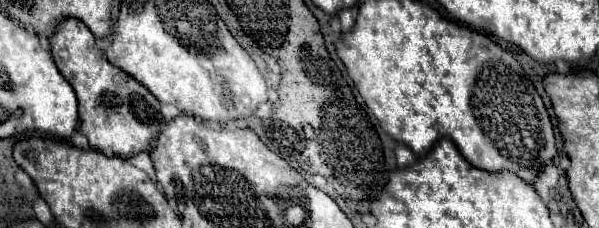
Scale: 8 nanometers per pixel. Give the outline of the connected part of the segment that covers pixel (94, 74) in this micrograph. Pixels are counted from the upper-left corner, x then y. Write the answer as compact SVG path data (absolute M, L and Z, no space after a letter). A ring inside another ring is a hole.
M67 18L59 24L57 34L49 38L49 44L59 72L77 94L79 132L87 136L91 148L119 158L133 158L139 152L149 152L165 122L159 100L129 74L109 64L95 46L95 36L83 22Z

